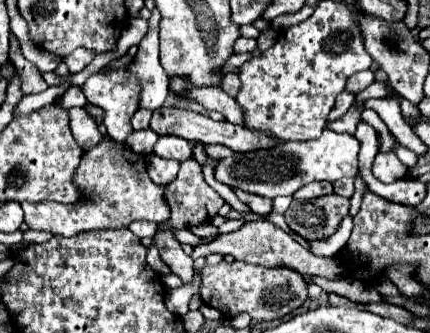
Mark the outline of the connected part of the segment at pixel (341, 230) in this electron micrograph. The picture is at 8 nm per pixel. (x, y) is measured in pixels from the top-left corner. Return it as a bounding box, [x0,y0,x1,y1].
[305,215,353,257]

